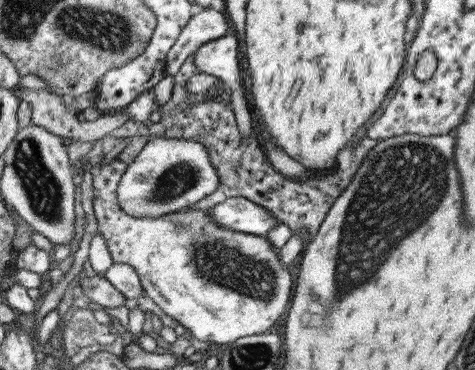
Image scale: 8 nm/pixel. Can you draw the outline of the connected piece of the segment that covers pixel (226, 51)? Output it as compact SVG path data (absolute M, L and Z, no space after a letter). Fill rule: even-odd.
M224 35L220 39L208 41L193 54L194 64L201 73L214 75L230 92L232 111L236 113L238 129L244 136L250 136L253 128L252 115L244 98L244 79L240 69L238 38Z

